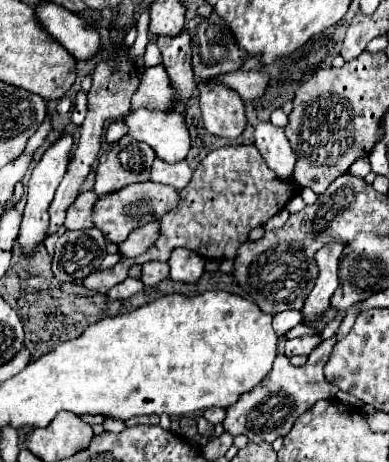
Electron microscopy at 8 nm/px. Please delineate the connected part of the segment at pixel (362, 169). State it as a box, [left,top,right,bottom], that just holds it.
[350,159,370,179]

